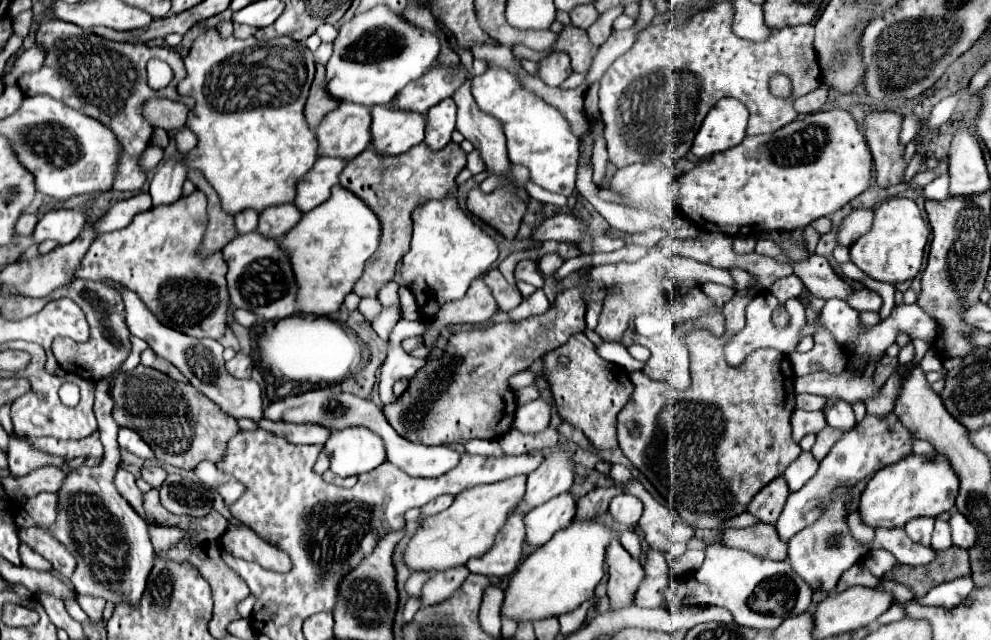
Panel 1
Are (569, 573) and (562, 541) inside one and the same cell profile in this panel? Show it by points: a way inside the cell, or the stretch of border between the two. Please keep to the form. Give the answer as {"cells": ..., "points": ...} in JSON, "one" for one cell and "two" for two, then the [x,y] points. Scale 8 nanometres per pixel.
{"cells":"one","points":[[569,556]]}

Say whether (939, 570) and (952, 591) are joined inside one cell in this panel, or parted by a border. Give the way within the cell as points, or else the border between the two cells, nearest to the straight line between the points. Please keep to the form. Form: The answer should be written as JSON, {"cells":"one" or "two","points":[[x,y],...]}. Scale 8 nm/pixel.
{"cells":"two","points":[[916,599],[926,596],[933,588],[936,588],[938,585],[947,582],[952,582],[953,580],[955,580],[955,578],[970,576]]}

